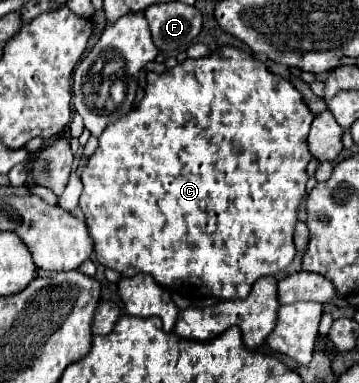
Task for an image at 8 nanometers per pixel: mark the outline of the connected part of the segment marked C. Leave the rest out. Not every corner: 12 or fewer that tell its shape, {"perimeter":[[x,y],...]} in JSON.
{"perimeter":[[231,46],[149,72],[81,172],[95,260],[247,298],[313,114]]}

